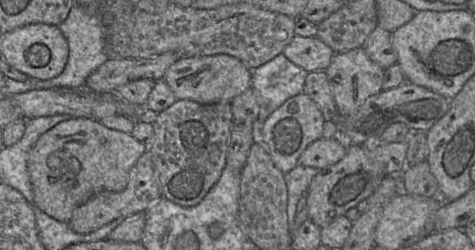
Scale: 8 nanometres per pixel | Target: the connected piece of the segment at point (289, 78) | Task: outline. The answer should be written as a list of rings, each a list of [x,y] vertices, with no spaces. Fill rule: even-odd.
[[[283,52],[272,60],[251,71],[252,88],[260,106],[258,119],[253,123],[255,133],[257,138],[259,138],[260,132],[267,118],[286,100],[304,92],[305,80],[309,72],[291,62]]]

